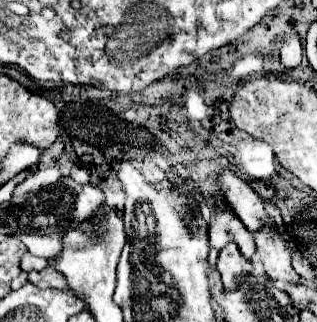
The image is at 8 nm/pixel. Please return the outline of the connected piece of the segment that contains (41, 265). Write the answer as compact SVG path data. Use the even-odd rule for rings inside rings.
M26 252L23 255L23 259L21 259L21 269L23 271L31 271L31 269L37 269L37 271L41 271L41 269L45 269L49 263L47 263L47 259L39 259L39 257L35 257L35 255L31 255L31 253Z

